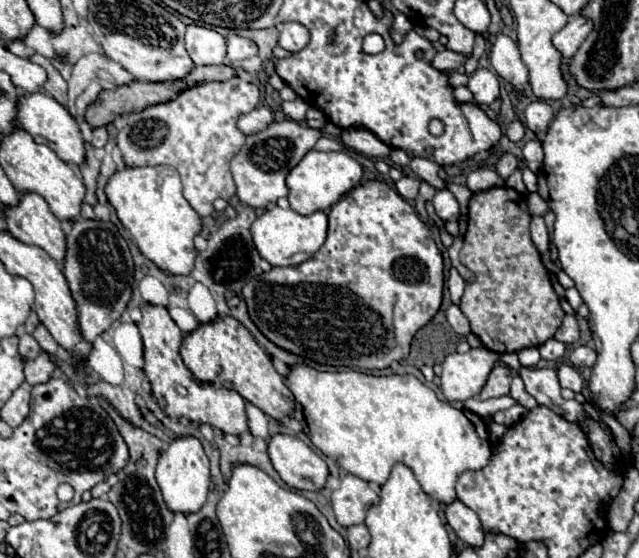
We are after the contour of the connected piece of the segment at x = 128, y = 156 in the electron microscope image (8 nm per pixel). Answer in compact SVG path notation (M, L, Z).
M232 78L228 82L206 82L194 88L180 92L180 96L166 104L154 104L142 112L132 112L128 116L126 128L122 128L116 136L116 144L122 152L122 158L128 166L174 166L184 184L184 198L200 216L210 216L214 212L214 200L224 198L230 200L236 194L236 186L230 174L230 160L240 152L246 136L236 128L236 120L240 112L250 112L258 106L258 86L248 84L240 78Z

